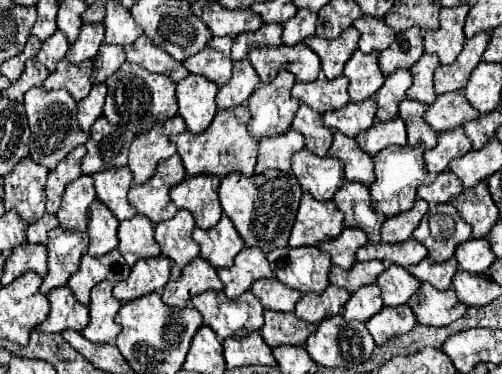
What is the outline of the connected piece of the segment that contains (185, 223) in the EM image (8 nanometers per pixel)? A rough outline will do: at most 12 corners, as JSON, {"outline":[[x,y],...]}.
{"outline":[[189,210],[155,226],[161,254],[173,260],[171,278],[199,256]]}

